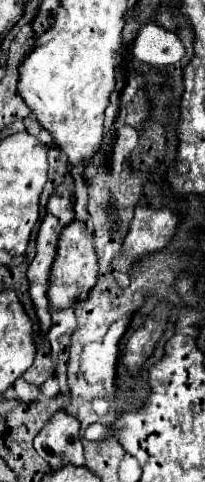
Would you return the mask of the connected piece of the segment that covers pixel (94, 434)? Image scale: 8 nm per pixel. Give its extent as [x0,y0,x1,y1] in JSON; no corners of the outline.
[85,423,109,441]

